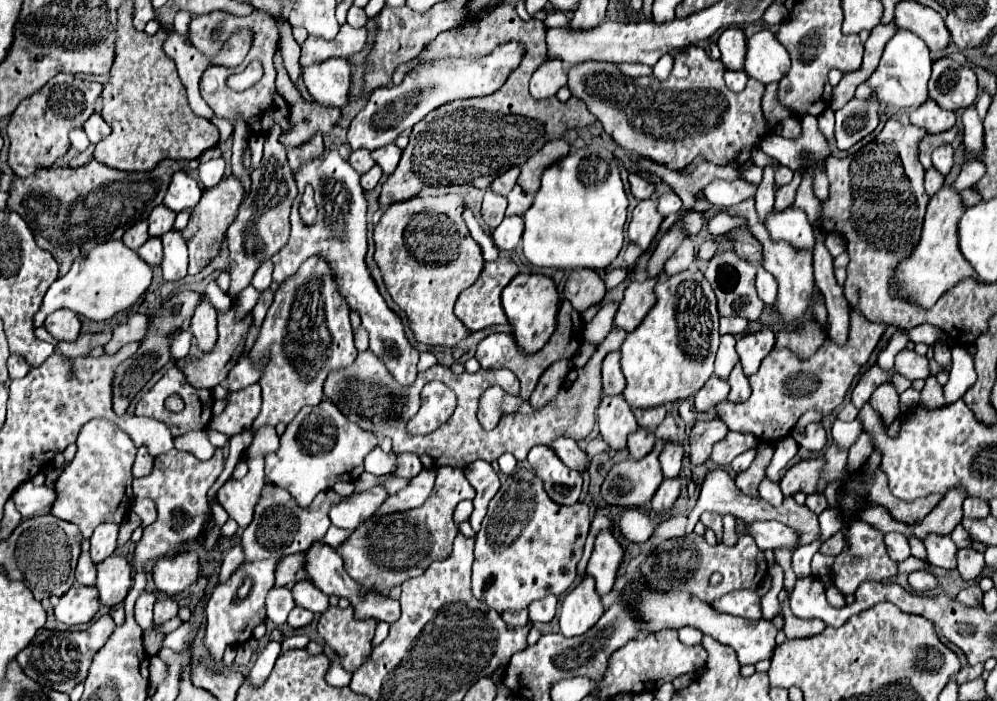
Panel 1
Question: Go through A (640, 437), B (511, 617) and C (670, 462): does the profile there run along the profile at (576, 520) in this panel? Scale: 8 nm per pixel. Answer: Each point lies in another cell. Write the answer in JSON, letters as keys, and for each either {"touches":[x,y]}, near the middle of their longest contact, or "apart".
{"A":"apart","B":{"touches":[513,610]},"C":"apart"}

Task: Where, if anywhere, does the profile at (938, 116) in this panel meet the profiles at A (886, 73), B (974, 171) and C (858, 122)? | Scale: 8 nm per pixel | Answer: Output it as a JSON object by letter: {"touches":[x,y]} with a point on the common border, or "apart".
{"A":{"touches":[919,105]},"B":"apart","C":"apart"}

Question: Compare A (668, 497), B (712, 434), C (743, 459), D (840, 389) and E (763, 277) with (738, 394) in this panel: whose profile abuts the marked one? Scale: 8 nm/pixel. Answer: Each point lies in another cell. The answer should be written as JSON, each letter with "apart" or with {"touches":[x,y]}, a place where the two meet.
{"A":"apart","B":"apart","C":"apart","D":{"touches":[746,398]},"E":"apart"}

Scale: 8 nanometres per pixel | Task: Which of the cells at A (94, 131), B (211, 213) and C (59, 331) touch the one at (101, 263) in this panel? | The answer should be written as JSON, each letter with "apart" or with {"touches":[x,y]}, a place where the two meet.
{"A":"apart","B":"apart","C":{"touches":[60,309]}}

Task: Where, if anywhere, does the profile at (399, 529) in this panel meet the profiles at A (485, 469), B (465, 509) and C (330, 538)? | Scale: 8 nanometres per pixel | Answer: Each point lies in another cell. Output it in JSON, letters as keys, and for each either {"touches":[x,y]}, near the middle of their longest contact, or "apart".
{"A":{"touches":[467,479]},"B":{"touches":[455,509]},"C":{"touches":[343,539]}}

